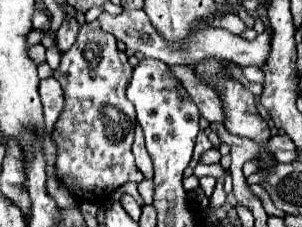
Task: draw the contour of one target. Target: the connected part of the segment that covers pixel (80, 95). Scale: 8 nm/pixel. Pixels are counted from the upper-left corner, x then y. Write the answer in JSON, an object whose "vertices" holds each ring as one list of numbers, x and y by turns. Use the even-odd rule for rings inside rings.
{"vertices":[[99,22,81,26,77,42,61,54,61,66,53,72,65,92,63,112,51,132,57,146,55,176,81,198,105,202,125,182,143,180,131,152,135,108,125,96,131,72,127,54,117,48,115,36,101,30]]}

